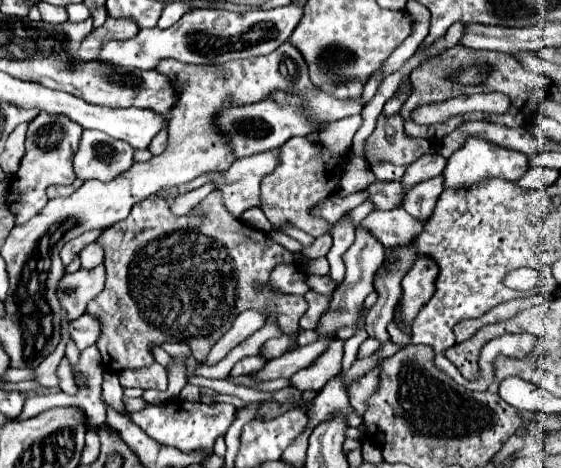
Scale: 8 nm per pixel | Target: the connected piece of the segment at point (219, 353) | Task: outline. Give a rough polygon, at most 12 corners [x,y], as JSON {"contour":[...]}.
{"contour":[[244,311],[212,347],[206,365],[224,359],[266,323],[258,311]]}

